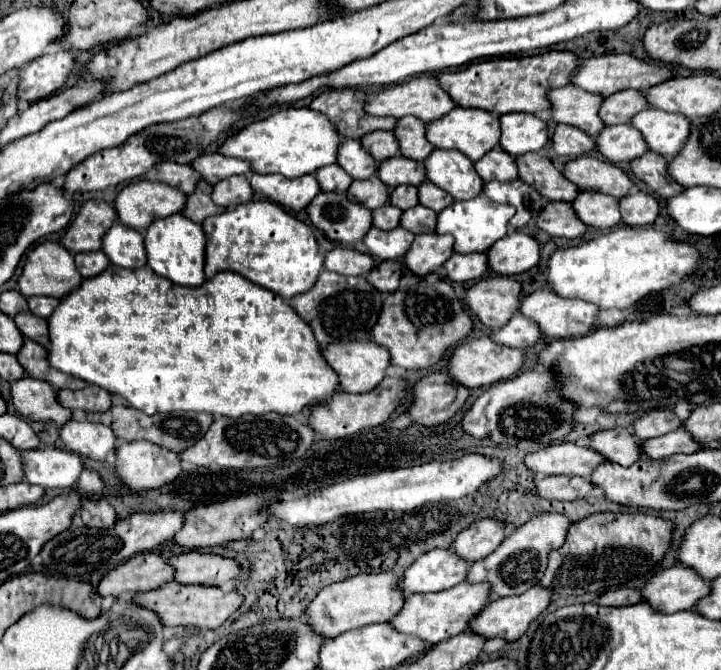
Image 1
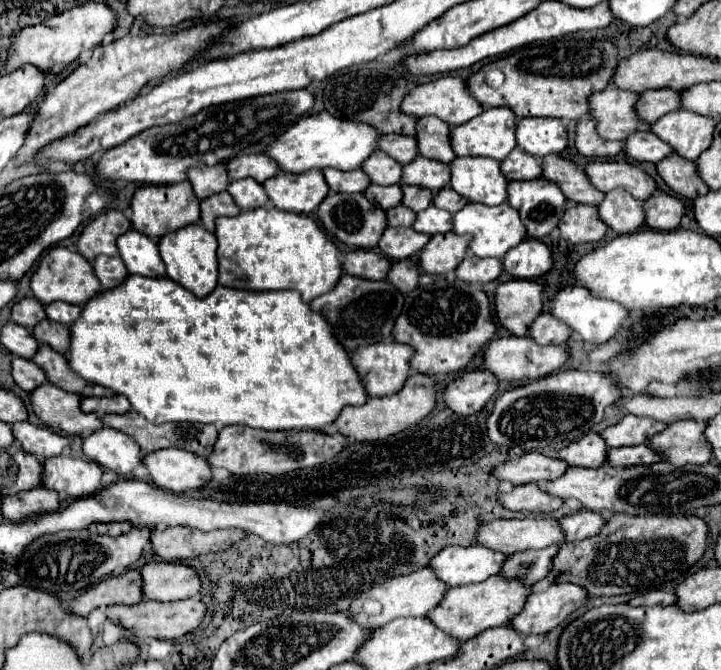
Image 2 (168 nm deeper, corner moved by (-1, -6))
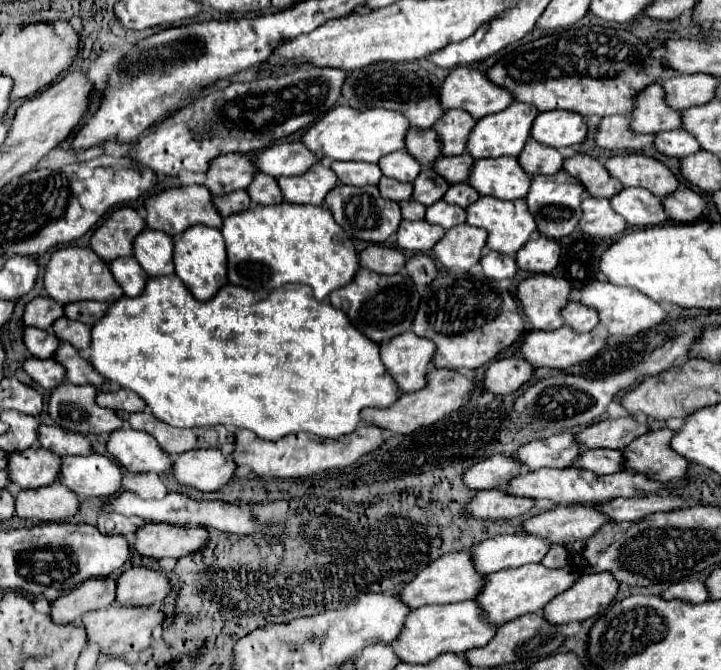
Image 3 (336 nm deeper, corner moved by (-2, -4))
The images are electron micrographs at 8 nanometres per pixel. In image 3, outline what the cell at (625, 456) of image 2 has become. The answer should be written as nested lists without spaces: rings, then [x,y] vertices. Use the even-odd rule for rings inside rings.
[[[586,449],[578,461],[574,461],[574,467],[584,467],[596,475],[610,475],[624,469],[626,463],[624,451],[618,449]]]

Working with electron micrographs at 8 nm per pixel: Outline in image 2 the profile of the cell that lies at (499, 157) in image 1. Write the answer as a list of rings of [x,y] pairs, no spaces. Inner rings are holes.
[[[515,147],[511,151],[511,155],[501,163],[501,171],[505,173],[505,177],[509,181],[519,181],[519,179],[533,179],[533,177],[541,177],[543,167],[541,167],[541,159],[533,157],[525,151],[521,151],[519,147]]]

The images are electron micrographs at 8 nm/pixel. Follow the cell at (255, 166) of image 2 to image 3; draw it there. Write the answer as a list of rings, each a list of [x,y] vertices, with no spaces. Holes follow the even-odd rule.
[[[300,141],[272,145],[260,153],[254,153],[252,161],[260,173],[270,175],[274,179],[304,173],[308,165],[318,163],[314,161],[314,157],[310,157],[310,153],[306,153],[306,147]]]

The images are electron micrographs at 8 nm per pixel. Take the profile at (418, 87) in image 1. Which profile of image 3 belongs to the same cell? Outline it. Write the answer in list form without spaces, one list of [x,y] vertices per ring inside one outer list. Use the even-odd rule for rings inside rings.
[[[456,67],[450,71],[450,75],[444,79],[444,83],[440,85],[440,93],[438,93],[438,101],[444,109],[464,109],[466,113],[470,113],[474,119],[482,119],[490,113],[498,113],[502,109],[506,109],[514,99],[510,97],[510,93],[506,93],[506,89],[498,89],[496,85],[490,85],[490,81],[486,81],[486,75],[474,67]]]

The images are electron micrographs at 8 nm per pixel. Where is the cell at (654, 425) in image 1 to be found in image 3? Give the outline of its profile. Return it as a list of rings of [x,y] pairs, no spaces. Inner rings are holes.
[[[626,415],[626,417],[618,417],[618,419],[612,419],[612,417],[602,419],[586,429],[582,429],[576,437],[584,449],[598,449],[598,447],[624,449],[626,445],[630,445],[636,437],[640,437],[648,429],[650,427],[646,421],[638,421],[636,417]]]

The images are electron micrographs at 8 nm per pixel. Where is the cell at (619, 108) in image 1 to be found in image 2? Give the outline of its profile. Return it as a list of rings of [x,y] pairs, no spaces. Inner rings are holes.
[[[655,89],[641,93],[641,99],[637,103],[637,113],[643,121],[655,123],[665,113],[681,109],[681,93],[673,89]]]

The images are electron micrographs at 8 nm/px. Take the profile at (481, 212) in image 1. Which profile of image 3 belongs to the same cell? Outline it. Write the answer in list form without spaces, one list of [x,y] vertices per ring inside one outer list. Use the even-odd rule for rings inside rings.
[[[480,197],[476,203],[472,203],[466,209],[466,223],[488,231],[488,239],[486,239],[488,249],[506,253],[512,257],[528,239],[532,239],[536,235],[536,223],[534,223],[534,217],[530,217],[530,211],[526,209],[524,199],[502,201],[502,199],[494,199],[494,197]]]

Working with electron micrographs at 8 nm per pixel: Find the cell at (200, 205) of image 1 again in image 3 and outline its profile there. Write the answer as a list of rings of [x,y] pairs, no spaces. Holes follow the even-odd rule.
[[[232,191],[220,197],[214,197],[214,207],[218,209],[218,213],[222,217],[228,217],[230,213],[238,213],[238,211],[246,211],[250,207],[250,197],[246,191]]]

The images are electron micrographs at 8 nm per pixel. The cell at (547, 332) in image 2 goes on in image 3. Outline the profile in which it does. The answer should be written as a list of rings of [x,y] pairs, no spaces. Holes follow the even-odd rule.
[[[568,303],[562,311],[560,311],[564,325],[572,327],[574,333],[586,333],[592,331],[598,325],[598,315],[594,313],[594,309],[586,309],[584,305],[578,303]]]

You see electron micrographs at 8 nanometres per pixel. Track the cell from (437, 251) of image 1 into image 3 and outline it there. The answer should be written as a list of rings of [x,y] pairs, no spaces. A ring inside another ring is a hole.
[[[456,225],[432,247],[432,257],[446,269],[470,269],[484,255],[486,231],[470,225]]]

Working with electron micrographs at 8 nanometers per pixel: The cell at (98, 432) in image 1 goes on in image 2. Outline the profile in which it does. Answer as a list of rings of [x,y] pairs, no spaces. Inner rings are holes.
[[[103,427],[85,437],[83,451],[91,461],[97,461],[101,467],[119,475],[129,475],[137,465],[143,463],[137,441],[111,427]]]

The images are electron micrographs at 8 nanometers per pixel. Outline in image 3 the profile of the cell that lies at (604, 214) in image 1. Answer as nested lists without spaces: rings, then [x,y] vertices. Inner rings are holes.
[[[628,187],[610,199],[612,209],[626,219],[628,225],[650,227],[666,221],[666,213],[658,197],[650,195],[648,189]]]

